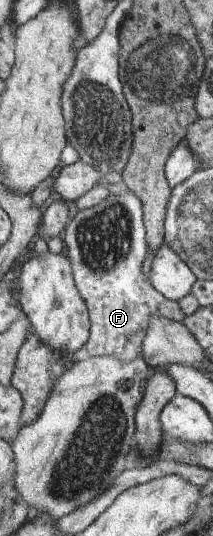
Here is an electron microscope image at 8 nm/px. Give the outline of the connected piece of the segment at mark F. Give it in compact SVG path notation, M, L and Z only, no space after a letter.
M134 193L111 195L90 209L81 209L72 218L64 236L68 257L74 266L74 279L82 291L90 310L92 327L86 348L91 356L115 356L125 363L136 361L143 354L143 342L149 332L149 324L155 314L180 323L187 315L180 301L174 301L161 294L152 281L143 274L143 262L147 258L147 226L143 218L143 204Z

